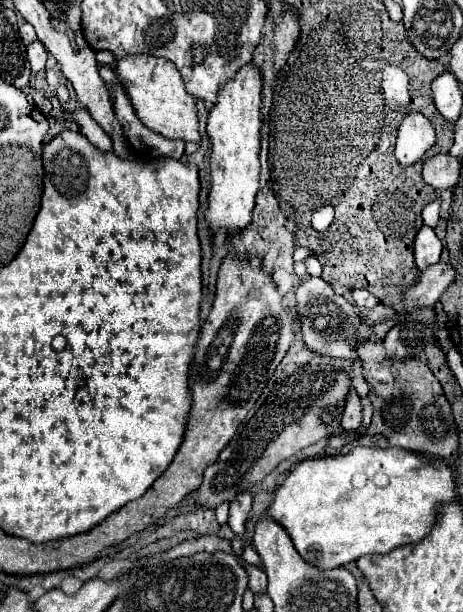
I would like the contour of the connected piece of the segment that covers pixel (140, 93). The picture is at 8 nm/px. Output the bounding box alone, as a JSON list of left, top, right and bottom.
[114,54,200,142]

